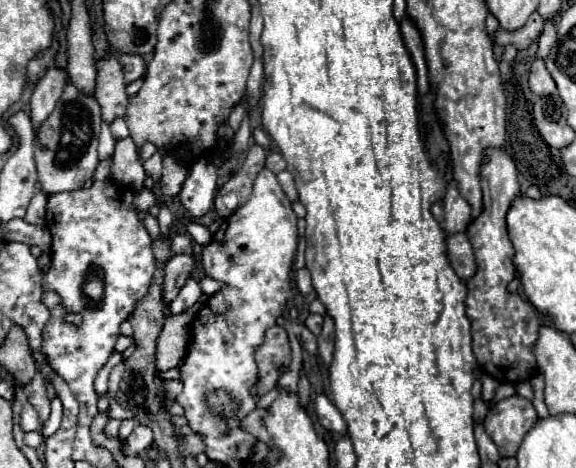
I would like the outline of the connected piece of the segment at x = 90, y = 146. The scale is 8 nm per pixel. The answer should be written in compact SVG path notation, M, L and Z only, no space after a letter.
M67 84L53 114L37 132L35 162L39 172L39 190L45 196L57 192L71 192L83 188L83 184L93 178L99 164L97 158L97 138L101 126L101 108L95 98L87 98L77 92L75 84Z

